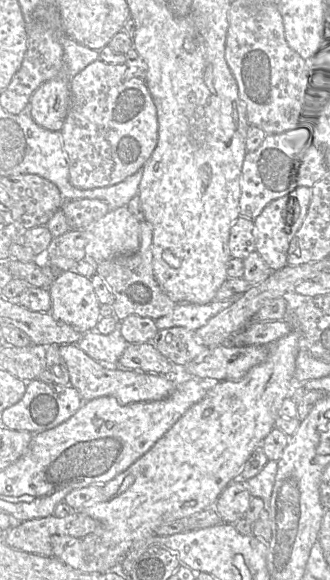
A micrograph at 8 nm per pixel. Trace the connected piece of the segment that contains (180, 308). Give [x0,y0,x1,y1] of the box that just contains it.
[155,294,241,331]

